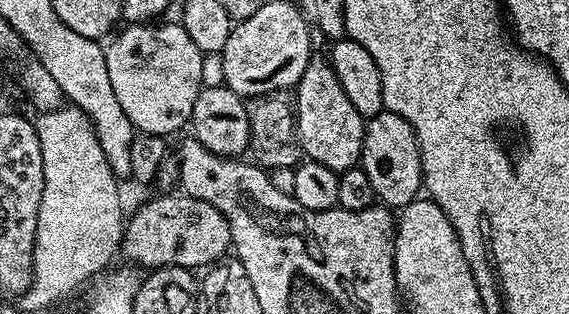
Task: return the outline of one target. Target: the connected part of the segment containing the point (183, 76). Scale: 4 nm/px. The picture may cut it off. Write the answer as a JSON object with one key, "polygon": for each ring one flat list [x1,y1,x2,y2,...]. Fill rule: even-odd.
{"polygon":[[151,22,123,27,107,43,105,61,113,93,116,95,116,100,120,102,120,106,123,107,124,114,132,122,135,131,166,138,189,125,192,110,195,109,196,98,203,88,201,67,204,54,196,46,196,42,189,37,181,23,162,23,166,22]]}

